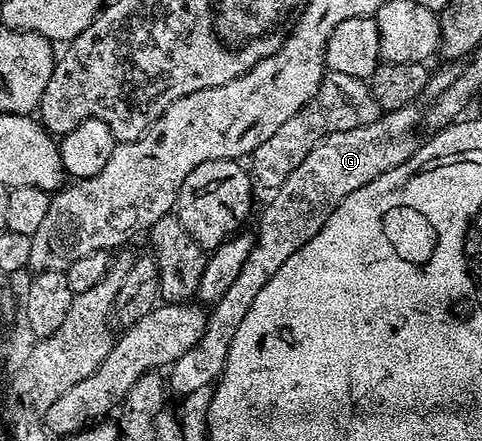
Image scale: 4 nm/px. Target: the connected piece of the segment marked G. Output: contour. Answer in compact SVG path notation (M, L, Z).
M418 106L402 107L380 114L377 121L369 125L360 125L353 129L338 131L327 135L311 150L309 157L285 177L280 187L274 188L271 200L259 219L259 231L255 235L255 247L241 265L241 273L229 289L225 290L219 301L210 308L207 316L207 332L169 368L169 387L179 397L193 393L193 389L211 387L223 374L225 361L229 357L229 345L233 345L233 333L245 321L245 313L249 313L249 305L257 298L257 293L265 289L265 285L305 245L319 232L321 225L329 221L333 209L349 197L361 185L369 185L381 173L391 167L405 162L414 153L417 146L415 130L421 127L421 111Z

